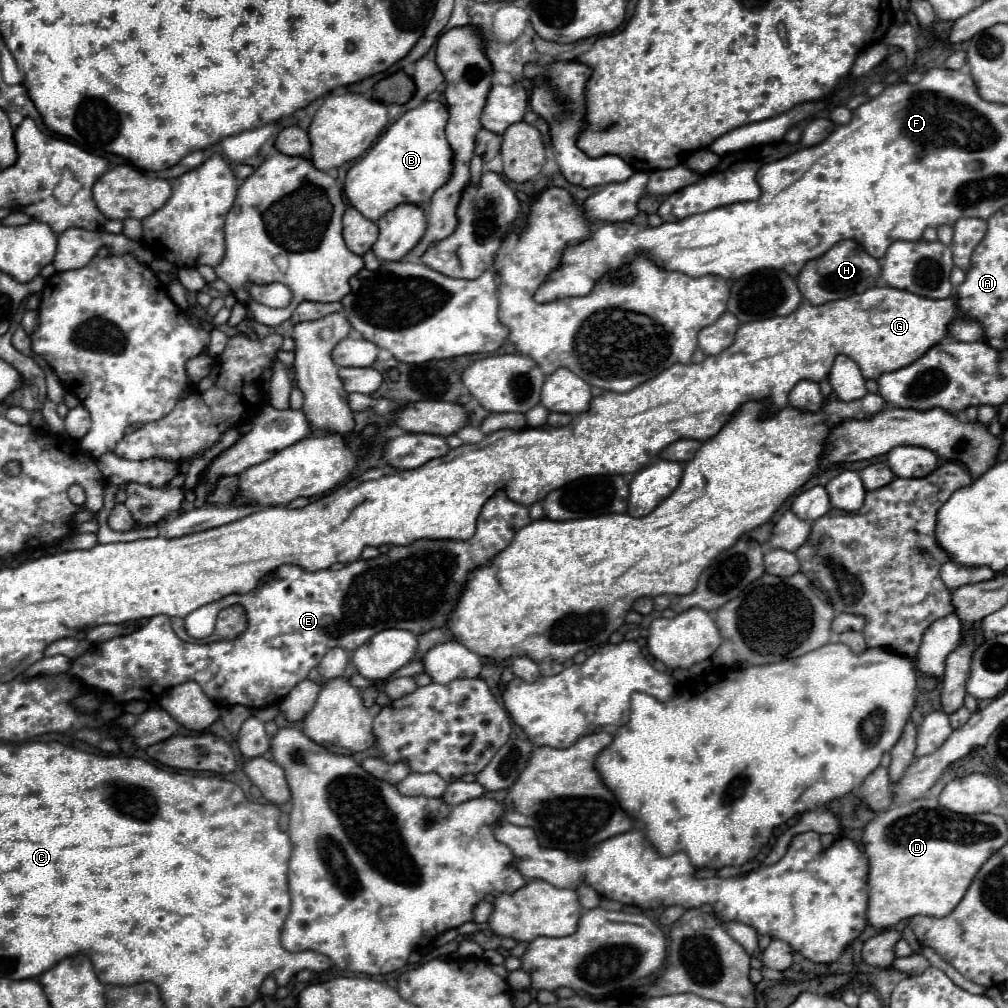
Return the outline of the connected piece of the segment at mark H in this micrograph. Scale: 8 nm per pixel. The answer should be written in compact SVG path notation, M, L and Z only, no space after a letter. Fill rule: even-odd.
M842 240L840 244L832 246L824 256L810 260L802 272L798 274L798 288L802 296L812 304L826 304L830 300L838 300L844 296L852 296L856 292L864 292L874 286L876 278L880 276L880 264L872 258L856 240Z

